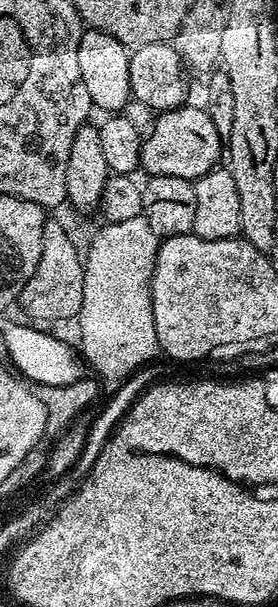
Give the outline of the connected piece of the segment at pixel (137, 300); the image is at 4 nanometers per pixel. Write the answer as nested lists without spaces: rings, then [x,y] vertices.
[[[142,215],[129,221],[104,222],[102,226],[92,237],[87,251],[85,247],[83,259],[83,300],[77,316],[79,339],[83,342],[81,355],[88,364],[99,363],[99,367],[107,371],[107,377],[122,375],[126,380],[128,377],[123,371],[131,375],[137,372],[142,363],[147,363],[154,355],[160,354],[151,308],[151,274],[155,271],[155,258],[161,240],[153,233],[153,229],[149,229],[149,221],[145,221]]]

